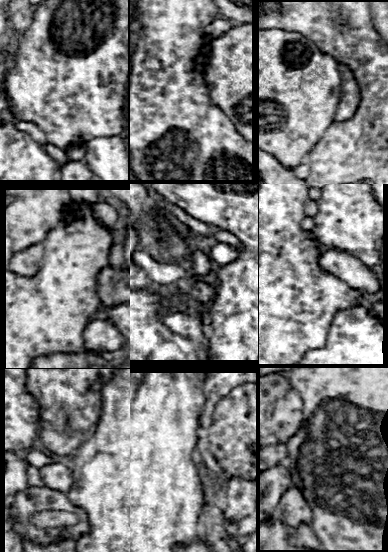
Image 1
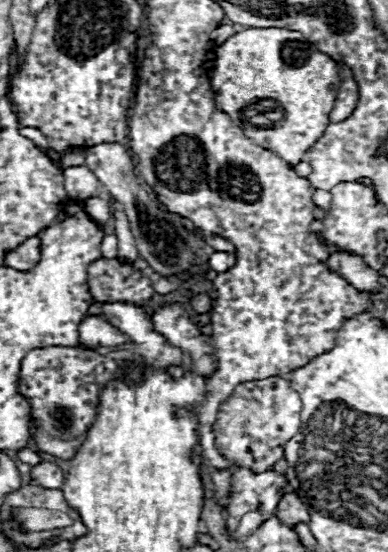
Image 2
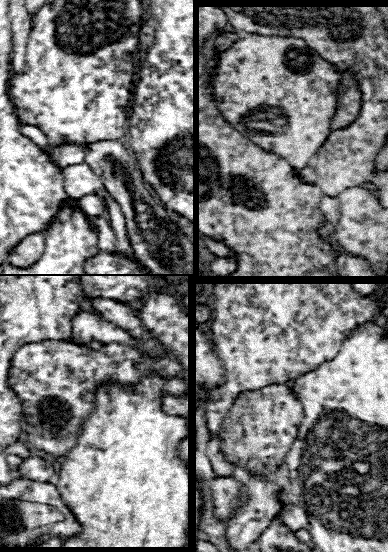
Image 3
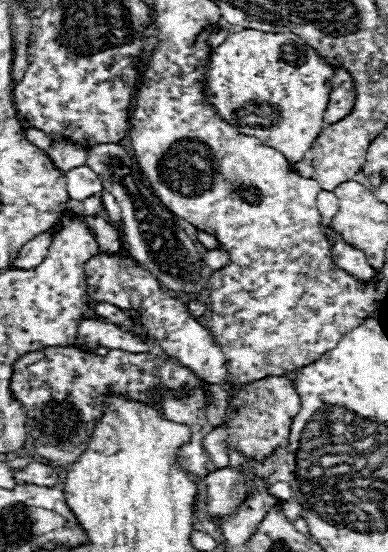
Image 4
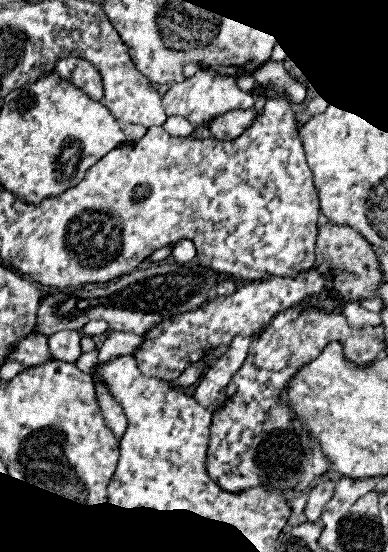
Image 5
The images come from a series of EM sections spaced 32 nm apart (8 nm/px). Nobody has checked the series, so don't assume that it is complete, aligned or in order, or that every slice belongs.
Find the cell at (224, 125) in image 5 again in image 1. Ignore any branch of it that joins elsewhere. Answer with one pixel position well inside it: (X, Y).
(353, 271)

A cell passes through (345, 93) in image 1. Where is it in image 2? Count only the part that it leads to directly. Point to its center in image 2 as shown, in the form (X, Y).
(347, 100)

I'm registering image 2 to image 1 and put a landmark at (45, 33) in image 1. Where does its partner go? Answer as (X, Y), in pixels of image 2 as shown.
(47, 38)

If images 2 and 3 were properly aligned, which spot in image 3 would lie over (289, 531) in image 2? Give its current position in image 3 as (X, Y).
(291, 539)

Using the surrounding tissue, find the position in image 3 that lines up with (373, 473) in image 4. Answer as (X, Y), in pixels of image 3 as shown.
(375, 481)

